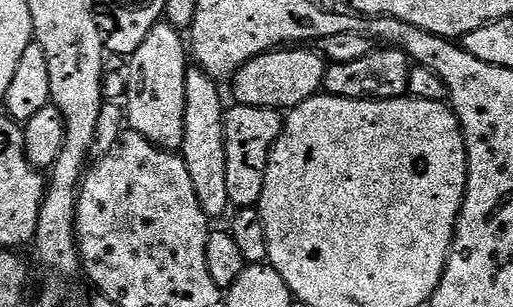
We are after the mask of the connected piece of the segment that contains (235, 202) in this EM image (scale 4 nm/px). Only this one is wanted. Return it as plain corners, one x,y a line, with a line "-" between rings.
233,103
225,111
226,191
230,193
230,205
233,209
256,208
259,205
262,186
266,182
268,159
283,129
284,116
275,108

